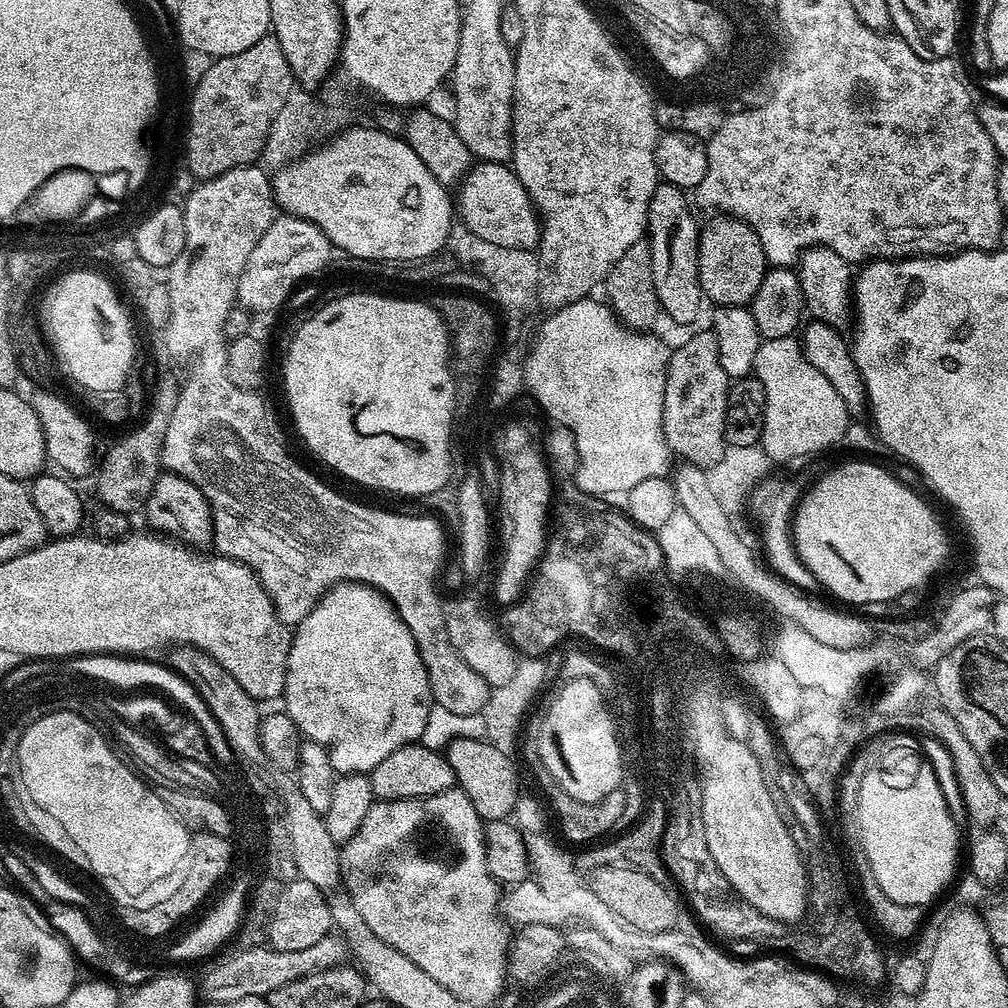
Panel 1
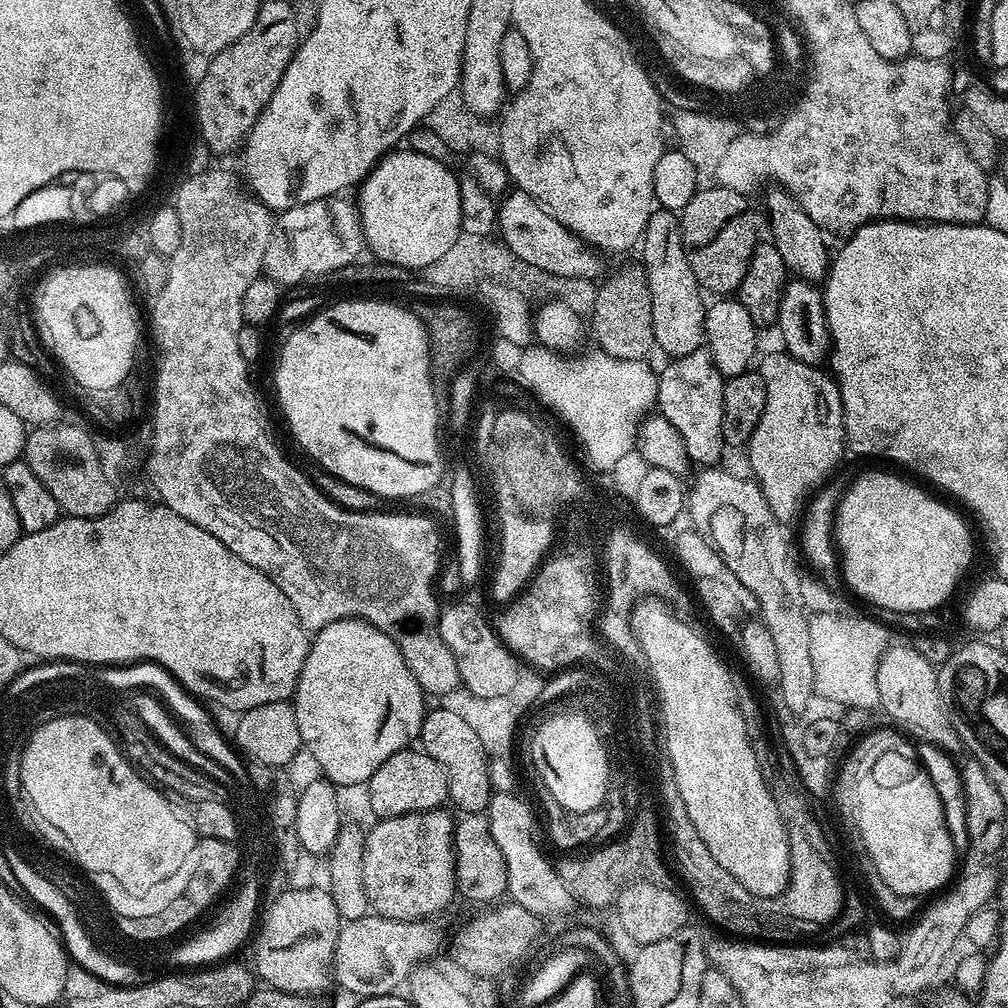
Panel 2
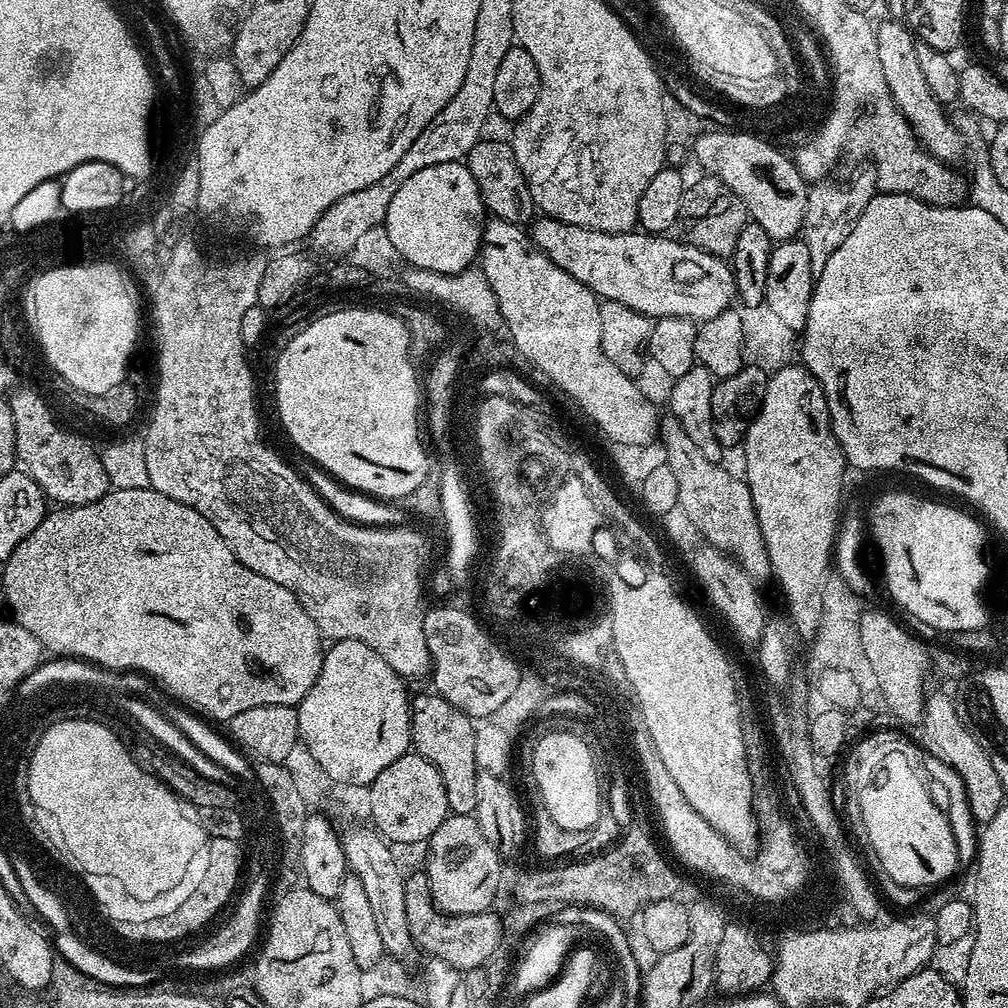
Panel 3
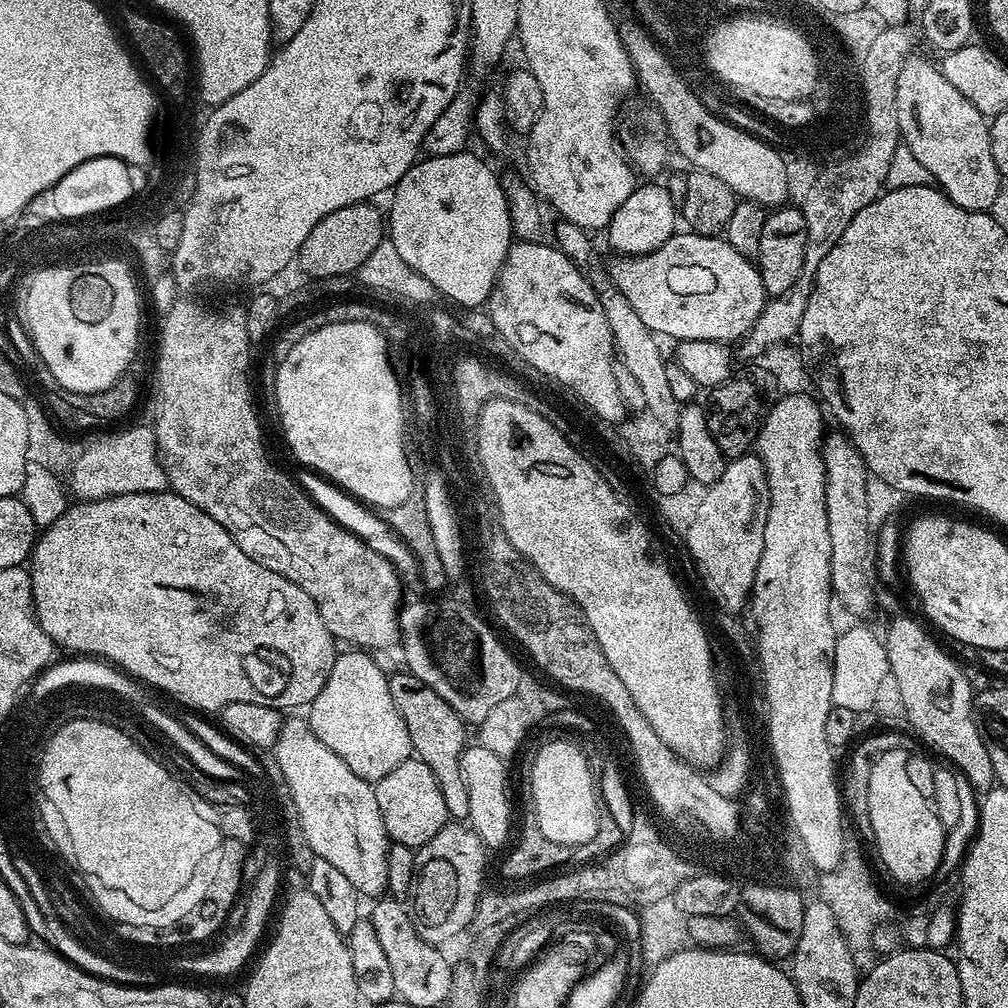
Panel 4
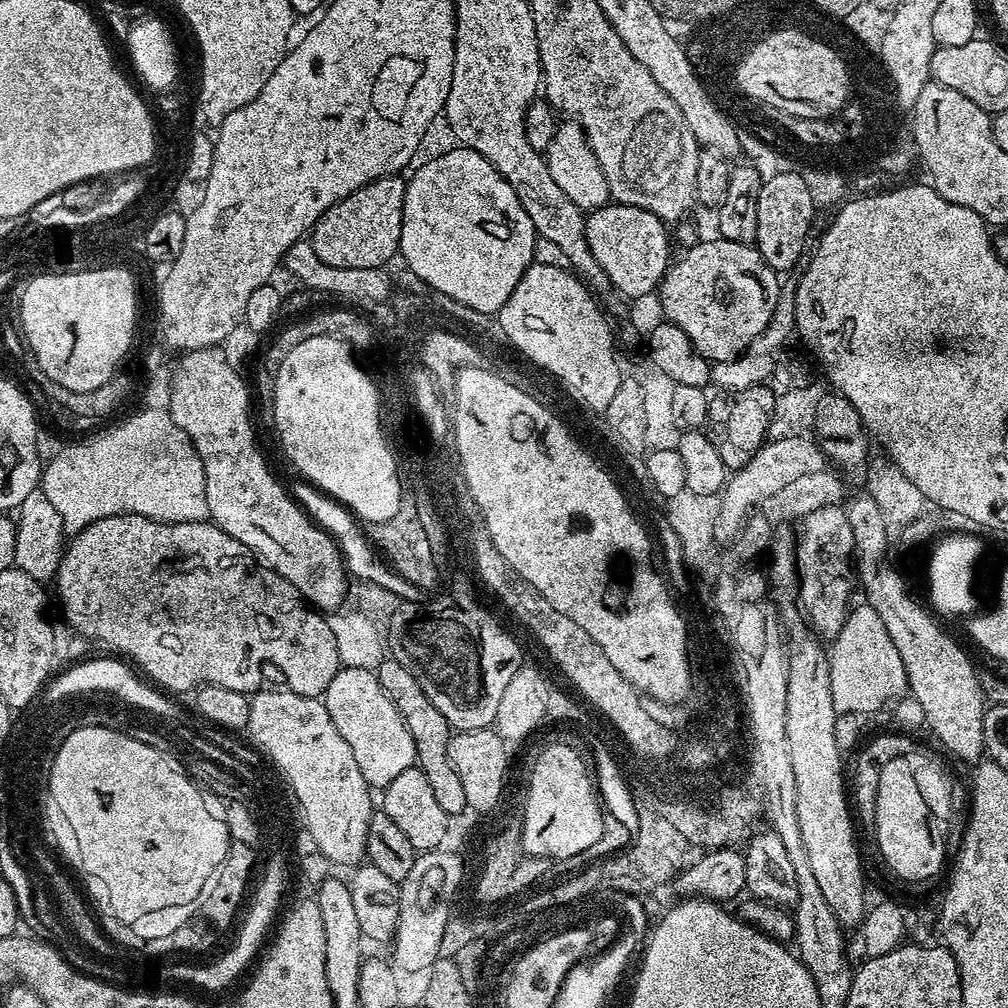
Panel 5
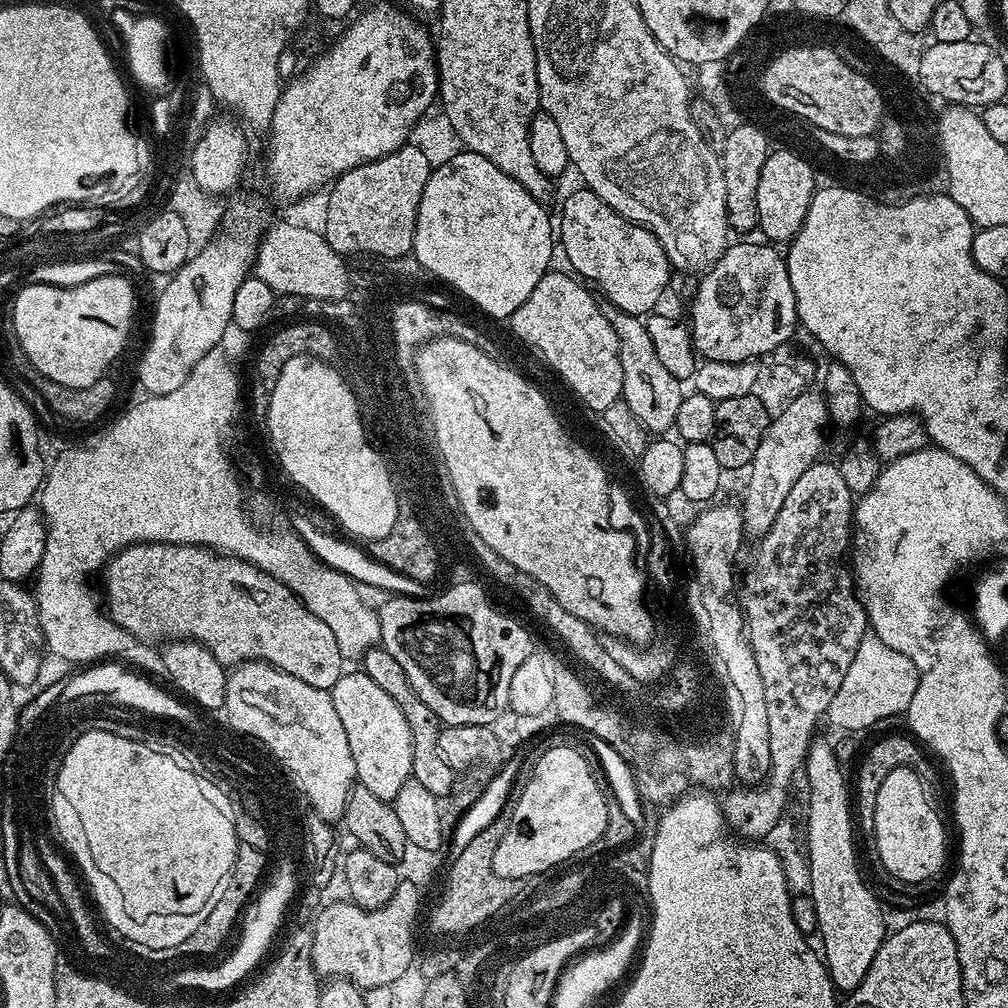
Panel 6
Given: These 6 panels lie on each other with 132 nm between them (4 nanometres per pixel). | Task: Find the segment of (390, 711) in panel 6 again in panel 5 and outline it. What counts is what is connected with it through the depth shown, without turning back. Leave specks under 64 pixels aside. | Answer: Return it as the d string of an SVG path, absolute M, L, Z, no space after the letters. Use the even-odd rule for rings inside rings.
M341 667L322 699L330 718L334 718L334 726L338 726L338 734L342 734L350 750L354 750L358 770L362 770L362 778L366 778L369 789L383 790L402 774L402 770L416 764L410 730L406 730L394 702L386 698L375 671Z

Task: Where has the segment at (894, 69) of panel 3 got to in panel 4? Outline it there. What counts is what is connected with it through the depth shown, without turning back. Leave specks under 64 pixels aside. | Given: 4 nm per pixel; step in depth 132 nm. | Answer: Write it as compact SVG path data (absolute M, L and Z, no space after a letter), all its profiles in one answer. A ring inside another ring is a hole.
M913 54L898 74L898 126L903 147L933 176L953 204L971 212L988 212L1000 196L1002 177L994 162L989 121L971 102L966 102L935 63Z

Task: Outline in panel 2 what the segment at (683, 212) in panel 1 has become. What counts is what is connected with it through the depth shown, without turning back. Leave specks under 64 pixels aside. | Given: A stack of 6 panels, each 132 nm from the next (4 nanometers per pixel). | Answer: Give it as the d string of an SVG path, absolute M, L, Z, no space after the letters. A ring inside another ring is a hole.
M667 210L653 211L642 237L643 248L642 267L650 286L655 347L661 348L668 358L692 354L704 344L706 300L702 298L702 289L694 276L694 270L691 269L687 250L684 249L679 215Z

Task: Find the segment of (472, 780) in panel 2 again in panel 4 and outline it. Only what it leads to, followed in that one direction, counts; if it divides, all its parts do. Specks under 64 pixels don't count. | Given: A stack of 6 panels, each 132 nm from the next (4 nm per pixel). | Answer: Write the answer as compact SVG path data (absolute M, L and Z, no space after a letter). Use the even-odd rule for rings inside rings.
M407 670L393 671L388 676L388 685L390 698L394 698L394 706L402 722L406 722L415 759L426 762L434 778L438 778L438 790L442 790L449 817L456 822L467 821L470 814L470 798L466 795L466 782L462 778L460 765L464 749L469 743L469 729L465 720L454 710L454 706L450 706L450 702L446 702L446 698L434 694L434 690L426 686L426 682L422 682Z

